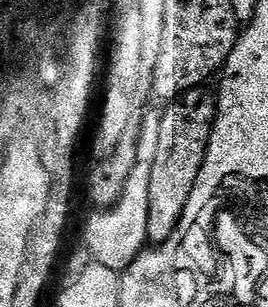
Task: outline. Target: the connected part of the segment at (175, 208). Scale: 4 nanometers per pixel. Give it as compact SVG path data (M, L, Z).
M204 86L191 88L171 101L165 107L168 109L160 112L161 129L151 167L150 212L146 229L149 241L156 246L169 240L178 222L184 219L190 194L194 194L194 182L198 182L198 174L206 162L206 150L216 121L216 96L206 89Z

